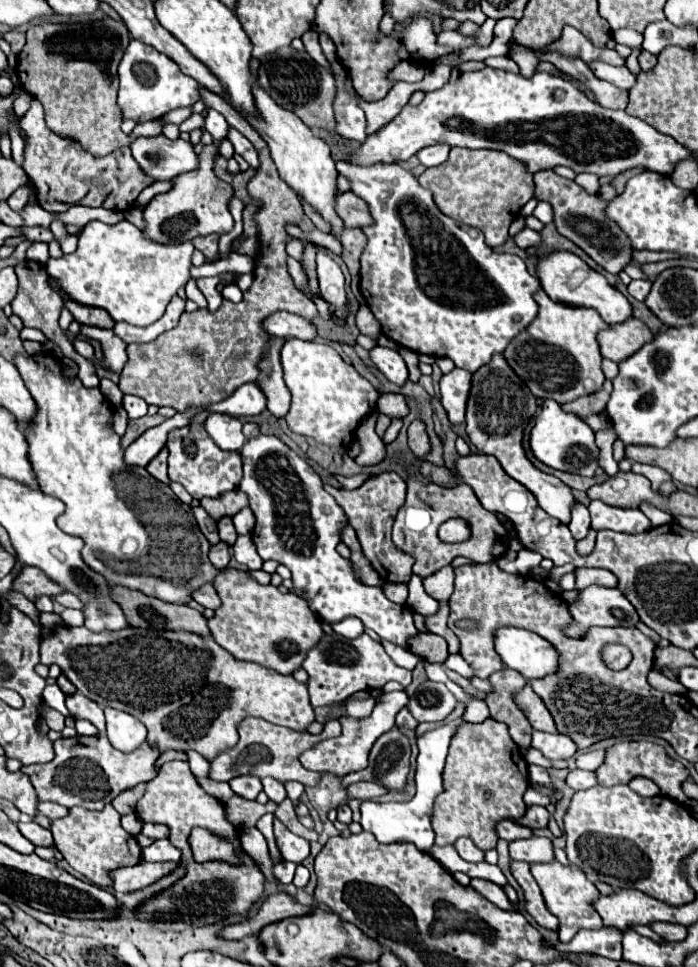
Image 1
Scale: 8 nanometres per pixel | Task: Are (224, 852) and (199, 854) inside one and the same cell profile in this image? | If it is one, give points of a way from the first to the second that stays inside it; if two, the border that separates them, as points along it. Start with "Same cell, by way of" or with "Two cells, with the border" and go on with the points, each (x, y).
Same cell, by way of (214, 852)

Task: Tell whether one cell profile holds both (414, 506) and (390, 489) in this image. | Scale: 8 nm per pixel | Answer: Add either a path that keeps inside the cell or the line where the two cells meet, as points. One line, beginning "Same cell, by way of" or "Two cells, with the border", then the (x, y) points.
Two cells, with the border (406, 481), (406, 501), (397, 513), (392, 528), (392, 540), (397, 549), (408, 553), (412, 560), (414, 560), (412, 574)

